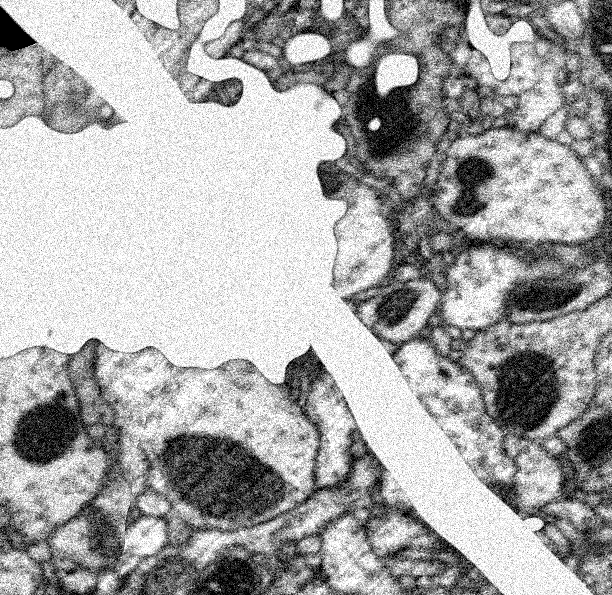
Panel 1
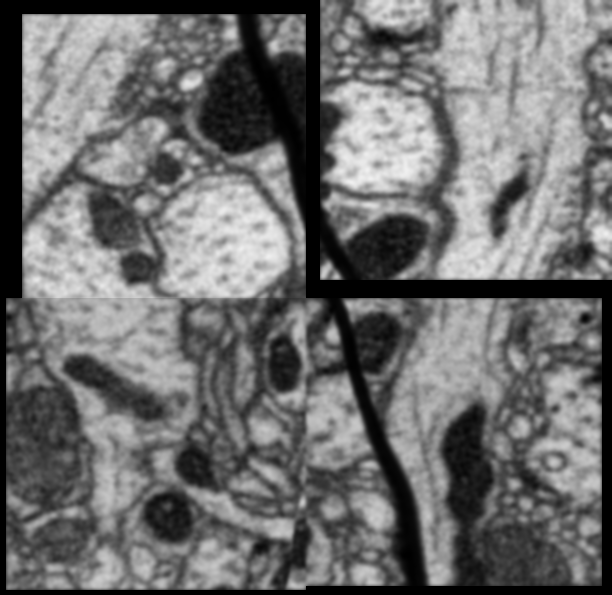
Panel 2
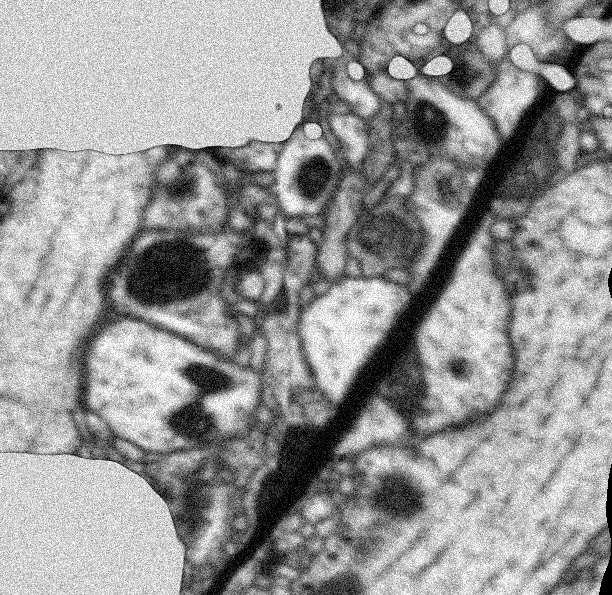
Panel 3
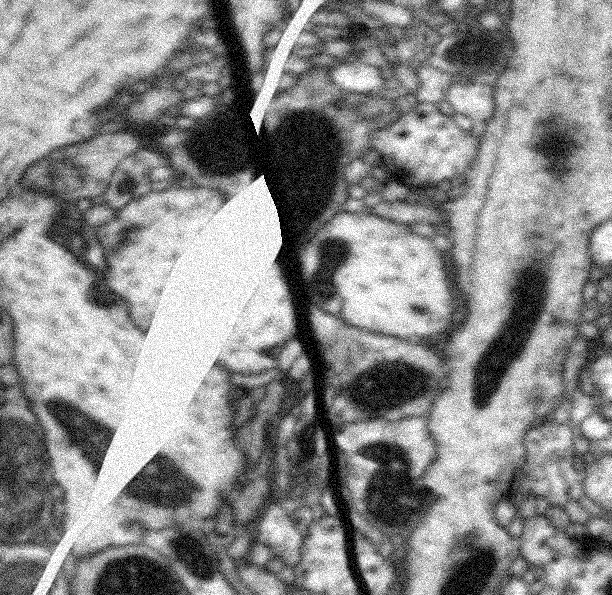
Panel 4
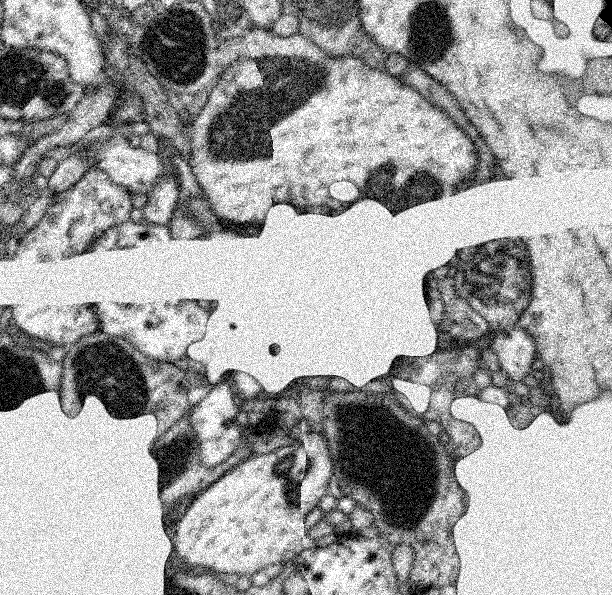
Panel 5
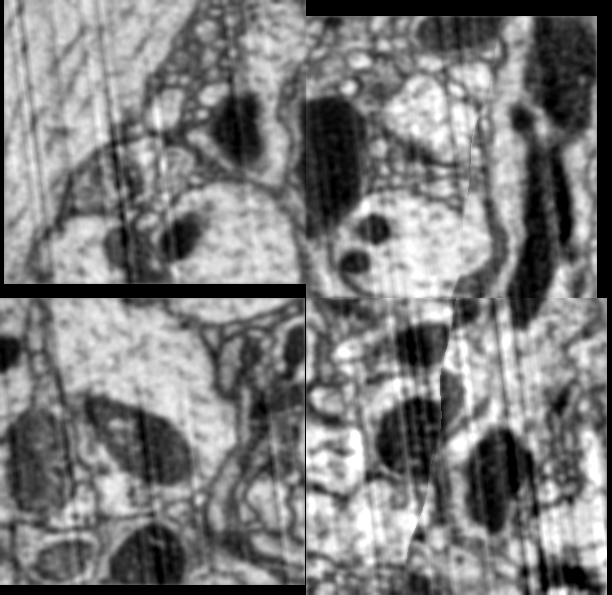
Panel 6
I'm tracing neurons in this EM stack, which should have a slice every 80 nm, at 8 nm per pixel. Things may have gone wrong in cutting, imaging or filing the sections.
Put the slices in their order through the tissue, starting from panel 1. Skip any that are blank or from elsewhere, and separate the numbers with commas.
1, 5, 6, 4, 2, 3

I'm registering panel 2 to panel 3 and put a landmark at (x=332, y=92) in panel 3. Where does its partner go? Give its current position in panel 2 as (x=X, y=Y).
(x=286, y=458)

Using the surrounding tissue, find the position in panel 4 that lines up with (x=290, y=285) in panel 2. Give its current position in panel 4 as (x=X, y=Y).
(x=285, y=345)

